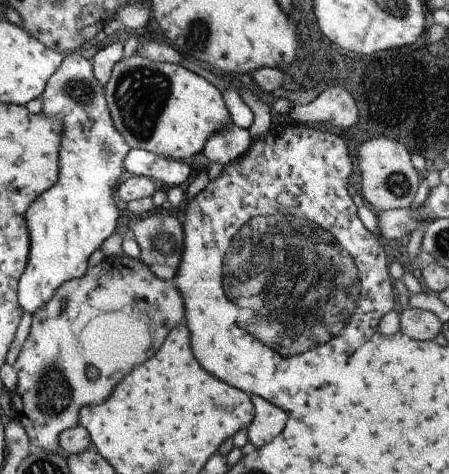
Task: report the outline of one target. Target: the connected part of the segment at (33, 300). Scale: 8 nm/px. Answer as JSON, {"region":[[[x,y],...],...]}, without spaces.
{"region":[[[71,53],[52,74],[41,96],[41,114],[62,120],[60,174],[52,188],[36,198],[26,213],[30,234],[30,256],[18,282],[18,303],[23,312],[40,310],[60,286],[88,272],[92,253],[116,232],[119,208],[114,197],[125,178],[124,158],[131,148],[112,126],[105,88],[93,74],[92,62]]]}

